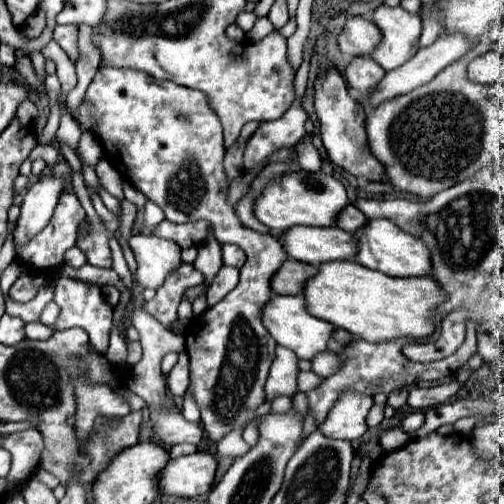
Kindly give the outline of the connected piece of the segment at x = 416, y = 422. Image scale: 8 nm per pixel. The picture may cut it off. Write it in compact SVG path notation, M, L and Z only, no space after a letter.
M417 411L417 413L411 413L411 415L407 415L405 419L403 419L401 423L401 428L404 431L415 431L421 427L425 422L425 415L421 413L421 411Z

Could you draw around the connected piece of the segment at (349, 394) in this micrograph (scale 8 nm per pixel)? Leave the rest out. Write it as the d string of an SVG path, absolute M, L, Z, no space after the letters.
M347 389L329 411L325 425L319 429L331 439L359 439L367 431L367 413L371 407L373 397Z

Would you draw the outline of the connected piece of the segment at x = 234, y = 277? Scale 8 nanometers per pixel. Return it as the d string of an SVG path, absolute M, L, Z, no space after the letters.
M223 265L219 269L219 273L215 275L215 279L211 281L209 291L207 291L207 303L209 303L209 307L213 307L215 303L219 303L237 285L237 281L239 281L239 269Z

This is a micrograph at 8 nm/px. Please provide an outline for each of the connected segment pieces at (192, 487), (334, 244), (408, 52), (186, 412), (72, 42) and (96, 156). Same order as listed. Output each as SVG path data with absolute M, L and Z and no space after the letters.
M193 453L177 459L169 459L159 471L157 487L161 495L171 497L197 497L211 489L217 469L217 459L209 453Z
M289 227L279 241L291 259L315 267L325 261L353 259L353 235L339 227Z
M377 7L373 15L375 25L381 29L383 39L373 51L373 59L385 69L393 71L407 63L419 49L421 17L403 11L401 7Z
M185 393L185 401L183 401L183 417L187 419L187 421L193 421L193 423L201 423L201 417L199 417L199 409L197 409L197 405L195 405L195 401L191 399L191 395L189 393Z
M57 25L55 31L53 31L53 39L63 47L63 51L69 55L69 59L73 63L79 61L77 37L79 37L79 27L77 25Z
M83 133L81 135L81 141L79 141L79 153L81 153L81 159L89 165L95 165L103 158L103 151L101 151L101 145L97 143L97 139L91 135L91 133Z

